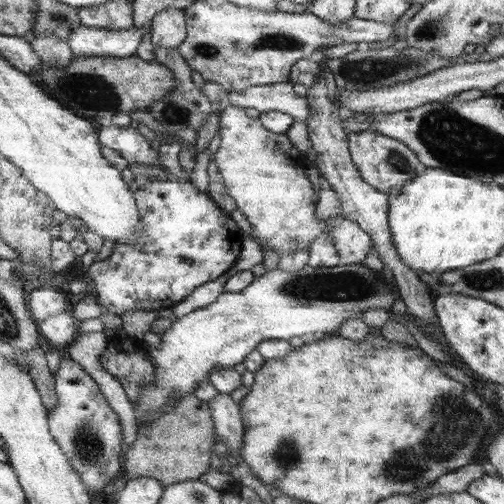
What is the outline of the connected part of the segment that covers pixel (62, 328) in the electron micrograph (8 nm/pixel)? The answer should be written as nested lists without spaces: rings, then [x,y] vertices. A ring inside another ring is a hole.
[[[73,310],[47,317],[47,320],[37,323],[37,326],[49,343],[60,348],[63,345],[65,351],[79,336],[79,322],[73,316]]]

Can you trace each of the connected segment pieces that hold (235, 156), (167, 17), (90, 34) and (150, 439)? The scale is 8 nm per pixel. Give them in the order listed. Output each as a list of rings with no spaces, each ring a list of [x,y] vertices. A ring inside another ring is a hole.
[[[237,105],[225,106],[222,112],[221,142],[218,150],[211,154],[213,160],[222,175],[226,190],[234,199],[238,210],[248,219],[252,227],[252,238],[262,247],[265,257],[283,258],[288,254],[297,252],[300,248],[308,248],[319,238],[319,235],[328,230],[334,238],[335,246],[338,248],[342,262],[345,265],[362,264],[367,258],[367,254],[374,248],[375,241],[373,237],[365,232],[356,221],[346,219],[343,216],[330,219],[320,219],[317,216],[317,203],[315,196],[318,196],[315,190],[315,184],[307,178],[305,168],[297,166],[289,160],[289,154],[277,152],[271,148],[267,142],[289,142],[286,134],[277,134],[271,132],[261,122],[260,118],[251,118],[247,112]]]
[[[175,7],[165,10],[151,22],[152,47],[178,48],[188,37],[186,12]]]
[[[82,24],[69,36],[68,43],[74,56],[132,57],[137,56],[141,38],[147,32],[147,25],[129,30],[107,30],[106,28],[89,28]]]
[[[189,393],[173,410],[145,423],[145,428],[138,430],[138,440],[122,456],[123,476],[125,480],[155,478],[165,487],[188,480],[199,480],[211,469],[209,460],[213,456],[215,435],[217,436],[216,424],[209,403]]]

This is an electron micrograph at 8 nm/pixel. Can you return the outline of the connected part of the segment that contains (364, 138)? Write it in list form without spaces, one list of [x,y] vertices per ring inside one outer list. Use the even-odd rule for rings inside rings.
[[[371,130],[359,133],[351,132],[348,137],[352,159],[363,180],[377,188],[379,192],[387,193],[393,186],[405,186],[427,169],[420,161],[418,154],[401,140]]]

